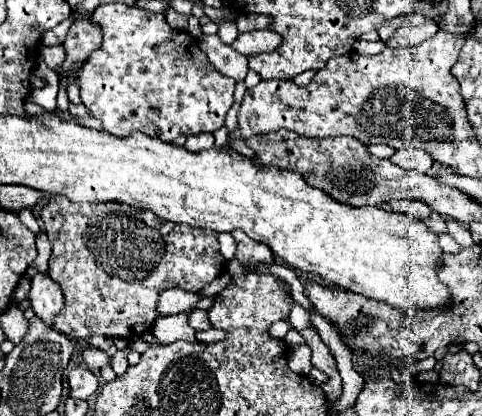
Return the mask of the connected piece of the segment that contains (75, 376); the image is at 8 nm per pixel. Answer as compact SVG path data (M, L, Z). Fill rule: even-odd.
M78 367L68 373L68 385L70 385L70 397L88 399L98 389L98 379L90 369Z

